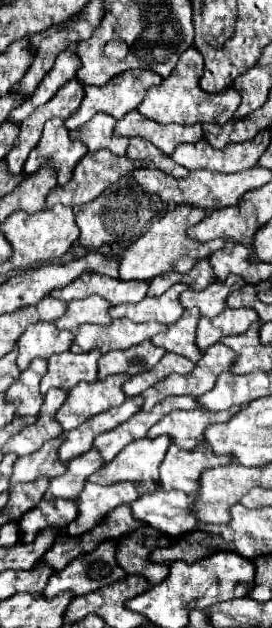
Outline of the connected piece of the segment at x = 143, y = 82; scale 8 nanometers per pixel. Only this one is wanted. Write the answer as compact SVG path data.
M125 71L121 75L115 75L107 85L103 87L85 87L85 99L81 103L81 107L77 109L77 113L73 113L65 125L69 129L79 129L83 123L87 123L95 113L107 113L107 115L113 115L115 119L121 119L125 113L133 111L139 107L139 103L143 101L145 97L145 91L157 83L161 83L163 77L157 75L155 71Z

